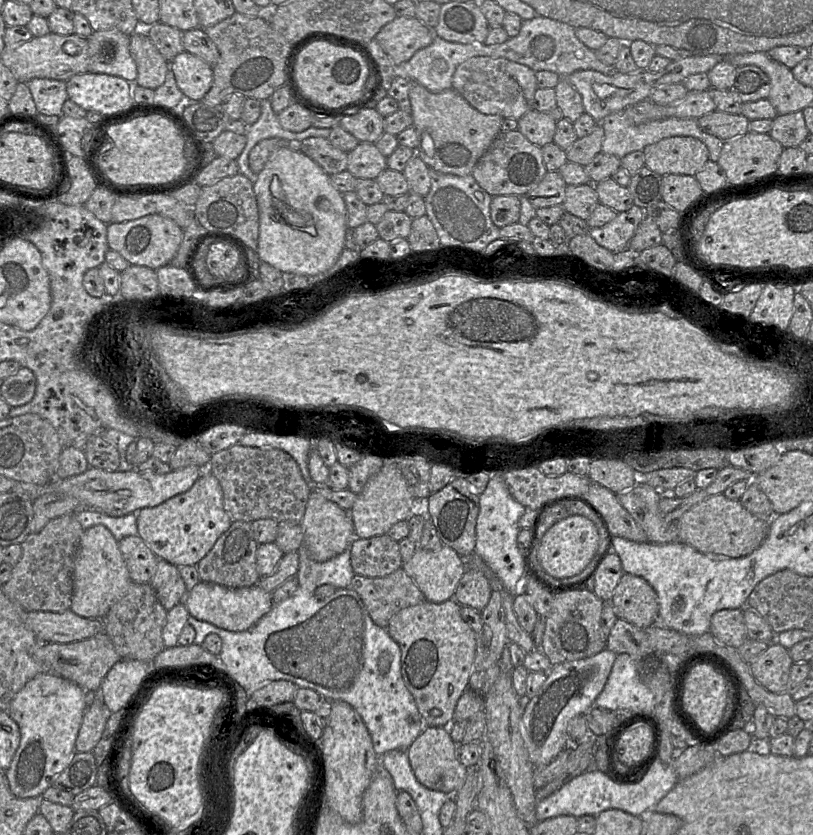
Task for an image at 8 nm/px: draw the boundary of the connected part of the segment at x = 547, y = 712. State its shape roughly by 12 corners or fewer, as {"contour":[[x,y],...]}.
{"contour":[[617,654],[553,666],[520,721],[535,767],[577,742]]}

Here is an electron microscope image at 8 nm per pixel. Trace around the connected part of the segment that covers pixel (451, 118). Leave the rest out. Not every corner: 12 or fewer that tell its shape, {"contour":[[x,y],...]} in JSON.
{"contour":[[410,81],[415,154],[471,174],[504,117]]}

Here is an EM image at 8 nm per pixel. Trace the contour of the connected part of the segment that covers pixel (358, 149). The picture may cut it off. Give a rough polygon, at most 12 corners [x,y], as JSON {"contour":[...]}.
{"contour":[[359,142],[347,153],[356,179],[375,179],[387,157],[375,143]]}

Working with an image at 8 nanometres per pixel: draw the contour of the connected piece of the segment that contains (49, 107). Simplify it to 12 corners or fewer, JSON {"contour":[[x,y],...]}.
{"contour":[[67,81],[27,82],[38,114],[62,117]]}

